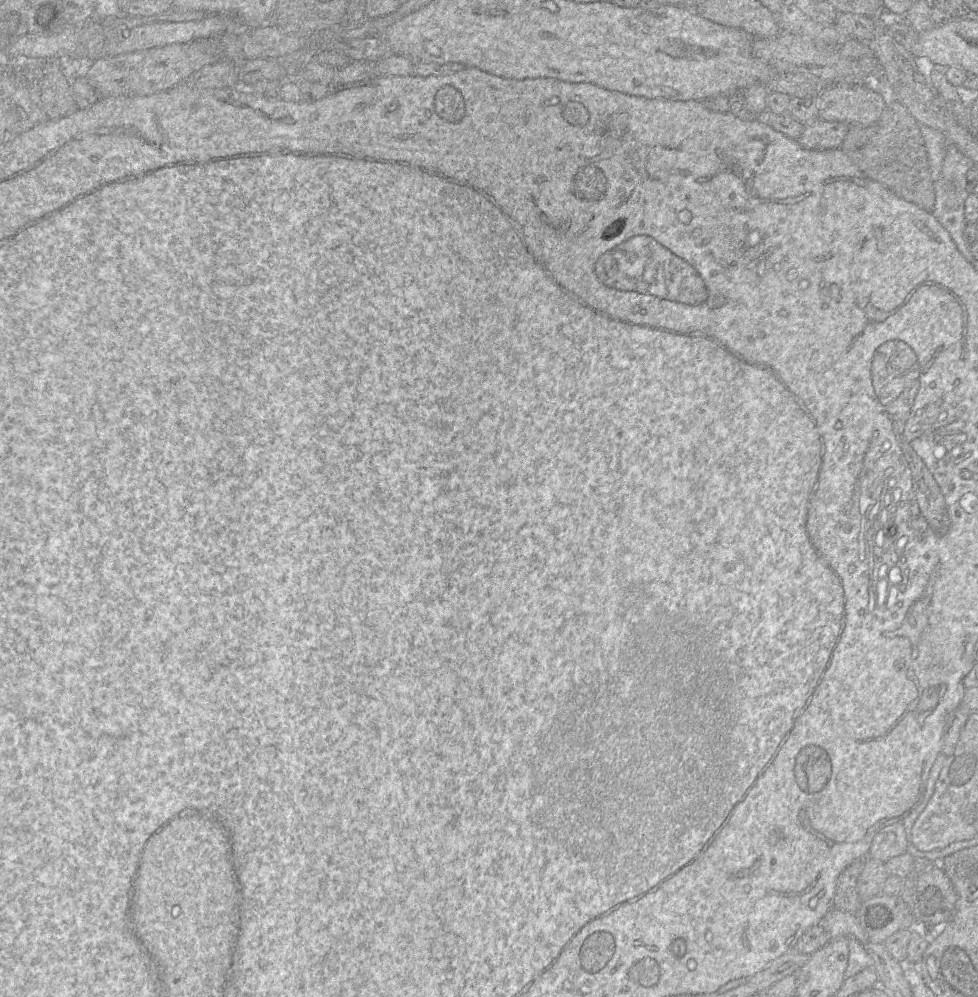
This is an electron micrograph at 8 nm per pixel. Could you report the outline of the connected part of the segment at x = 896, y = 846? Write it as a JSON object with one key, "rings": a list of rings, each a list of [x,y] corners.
{"rings":[[[902,822],[882,828],[874,837],[868,858],[887,862],[889,859],[907,852],[907,835]]]}

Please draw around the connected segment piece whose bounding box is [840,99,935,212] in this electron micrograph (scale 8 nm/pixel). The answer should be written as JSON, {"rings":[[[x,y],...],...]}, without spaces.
{"rings":[[[889,100],[880,119],[871,126],[849,126],[840,149],[867,177],[921,209],[933,211],[934,182],[930,174],[920,124],[900,101]]]}

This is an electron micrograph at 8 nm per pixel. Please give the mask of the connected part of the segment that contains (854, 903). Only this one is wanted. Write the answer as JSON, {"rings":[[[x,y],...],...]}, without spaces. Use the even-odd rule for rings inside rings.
{"rings":[[[857,859],[839,875],[833,908],[854,913],[858,910],[861,899],[857,891],[857,882],[863,870],[865,859]]]}

